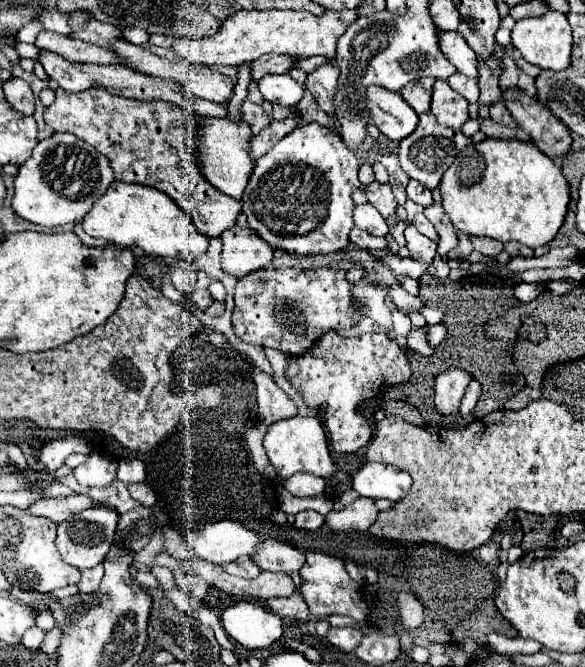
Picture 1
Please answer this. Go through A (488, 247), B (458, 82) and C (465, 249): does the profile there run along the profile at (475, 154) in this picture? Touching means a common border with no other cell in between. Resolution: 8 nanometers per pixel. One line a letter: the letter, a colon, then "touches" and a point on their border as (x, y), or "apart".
A: touches (488, 237)
B: apart
C: touches (463, 232)

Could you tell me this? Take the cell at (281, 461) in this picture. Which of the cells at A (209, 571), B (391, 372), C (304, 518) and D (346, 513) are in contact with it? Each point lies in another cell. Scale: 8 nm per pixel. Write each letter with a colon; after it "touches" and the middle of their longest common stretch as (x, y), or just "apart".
A: apart
B: touches (328, 443)
C: apart
D: apart

